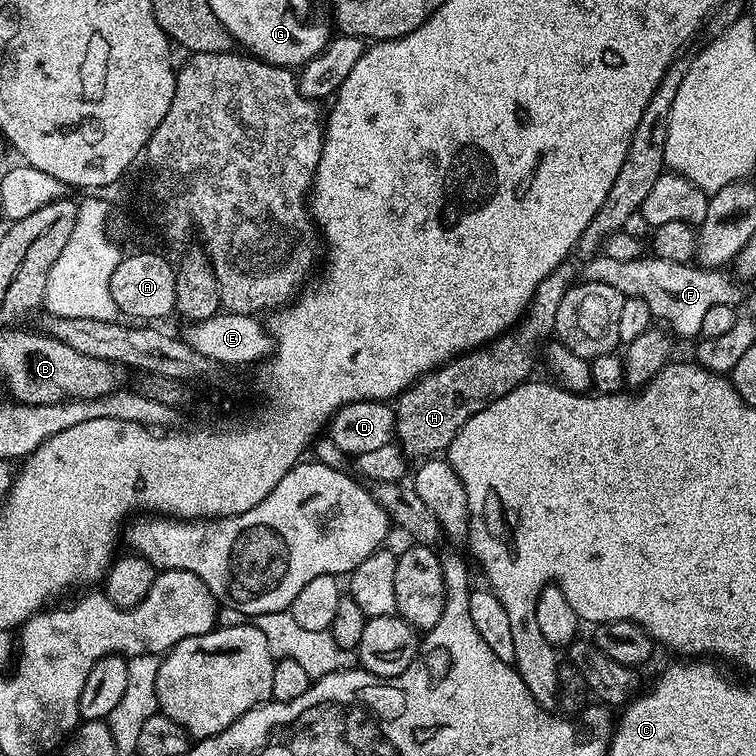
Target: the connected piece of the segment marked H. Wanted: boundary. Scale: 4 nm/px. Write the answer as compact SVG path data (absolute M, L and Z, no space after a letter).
M572 262L558 265L549 276L542 278L542 282L538 282L538 290L534 290L528 311L517 327L496 337L485 347L473 348L471 352L455 356L447 364L421 376L396 397L395 439L404 449L405 457L428 458L443 453L471 416L478 414L478 410L486 410L490 402L510 394L510 390L533 375L532 367L536 360L538 364L546 341L555 333L558 305L577 276L577 265L575 268Z

